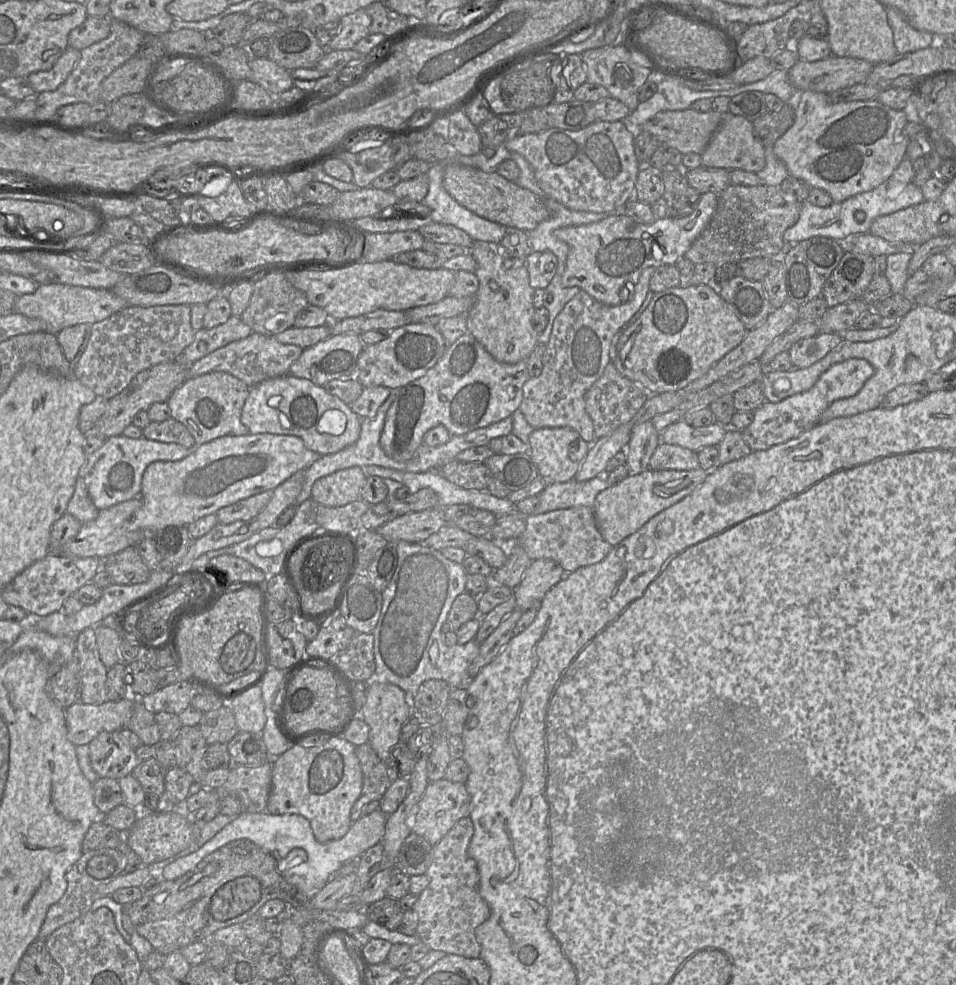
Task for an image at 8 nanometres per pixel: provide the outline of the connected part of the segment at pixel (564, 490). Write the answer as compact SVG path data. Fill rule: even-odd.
M604 475L586 481L577 481L573 478L566 482L548 483L537 495L539 504L533 514L576 506L593 508L597 495L608 487L611 486Z

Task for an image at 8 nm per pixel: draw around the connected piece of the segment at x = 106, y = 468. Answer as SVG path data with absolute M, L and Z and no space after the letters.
M123 435L107 438L105 443L93 452L82 467L81 476L88 489L89 497L98 510L103 510L140 495L142 476L149 464L155 461L179 461L187 457L194 449L188 449L176 443L163 443L144 437L129 438Z

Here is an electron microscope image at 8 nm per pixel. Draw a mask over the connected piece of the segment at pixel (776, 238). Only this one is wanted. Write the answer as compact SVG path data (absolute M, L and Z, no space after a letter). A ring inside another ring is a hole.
M731 184L718 194L712 219L684 258L695 265L711 263L715 266L757 257L778 258L784 245L784 233L798 221L801 206L794 196L784 193L778 186Z

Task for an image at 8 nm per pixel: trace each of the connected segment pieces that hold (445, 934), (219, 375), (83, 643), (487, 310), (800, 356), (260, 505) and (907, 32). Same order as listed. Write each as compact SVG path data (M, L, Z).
M462 818L433 846L431 863L426 871L429 884L418 896L413 910L418 918L416 935L431 950L479 958L481 945L475 931L489 918L490 908L479 891L477 863L468 853L473 834L472 819Z
M210 372L188 378L173 391L167 400L171 418L182 423L194 437L196 446L222 436L243 436L250 434L241 422L243 405L249 395L249 386L226 372Z
M86 628L76 636L75 657L80 672L80 698L85 704L106 701L107 668L100 660L94 628Z
M474 241L467 253L477 262L474 273L479 280L474 304L466 315L467 332L498 362L515 364L526 360L538 344L539 336L533 327L535 289L529 284L526 265L506 266L499 244L492 242Z
M818 333L796 342L788 351L796 369L805 369L823 359L844 341L842 334Z
M264 491L219 509L215 515L218 523L230 524L254 518L270 501L272 491Z
M885 6L885 8L898 54L915 52L938 42L933 34L912 27L906 17L896 8L891 6Z

